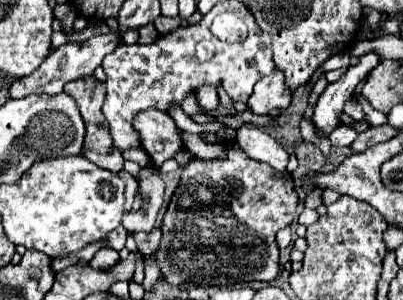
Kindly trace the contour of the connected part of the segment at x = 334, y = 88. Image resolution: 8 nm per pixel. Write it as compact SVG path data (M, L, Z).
M370 51L360 57L358 65L350 65L336 83L330 83L324 89L324 93L320 95L316 103L314 117L312 117L320 135L330 135L340 125L338 117L344 109L346 99L356 93L358 83L380 63L382 63L382 57L376 51Z

